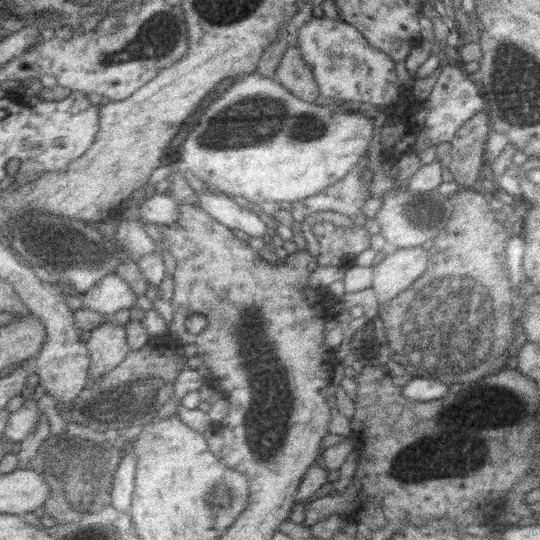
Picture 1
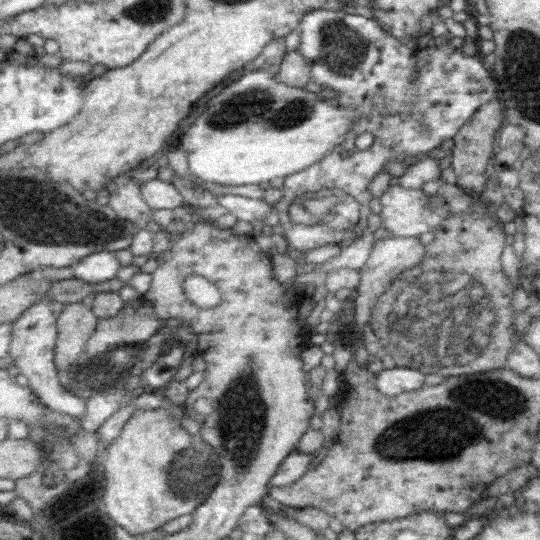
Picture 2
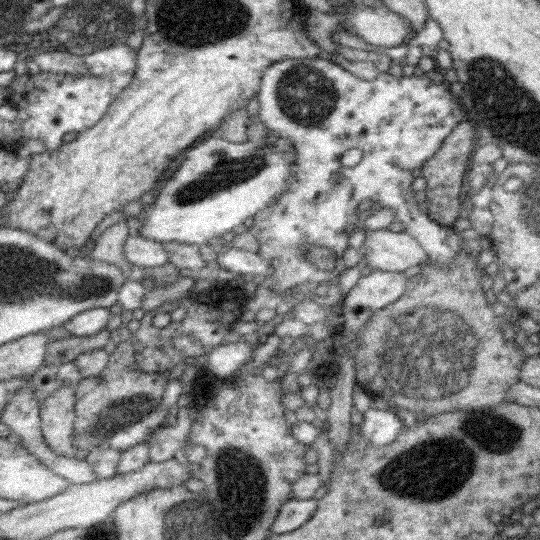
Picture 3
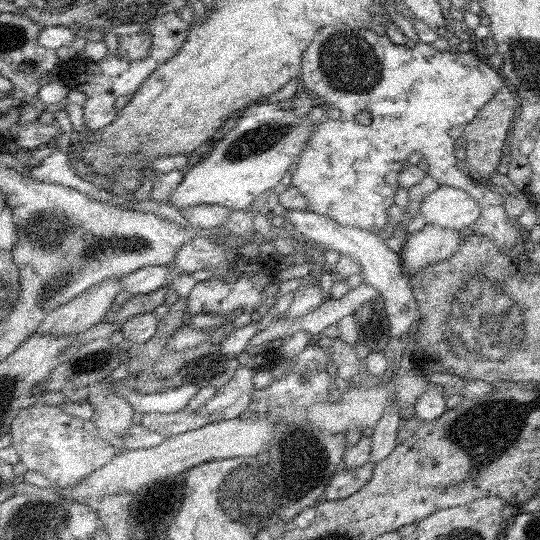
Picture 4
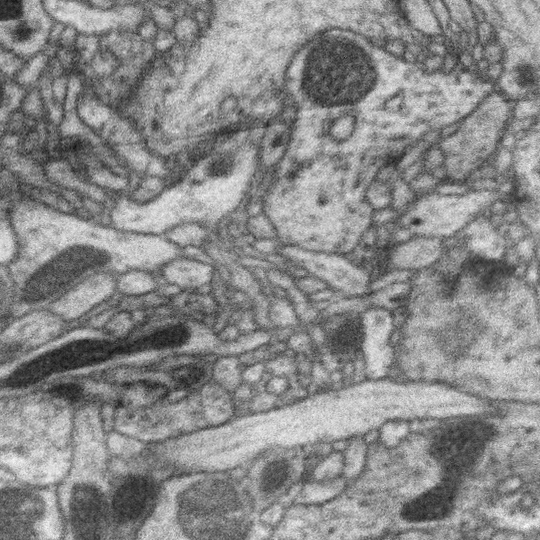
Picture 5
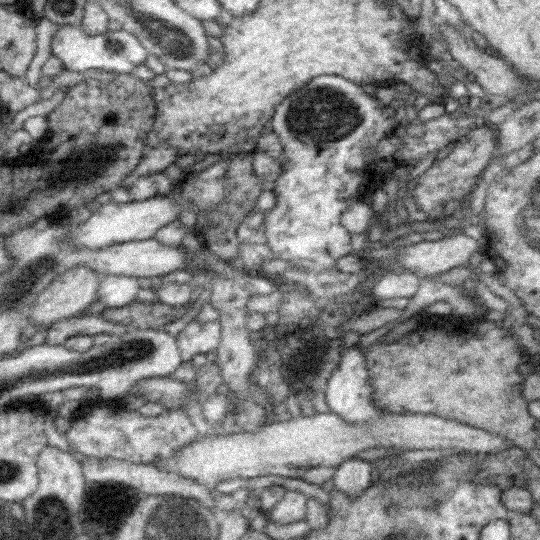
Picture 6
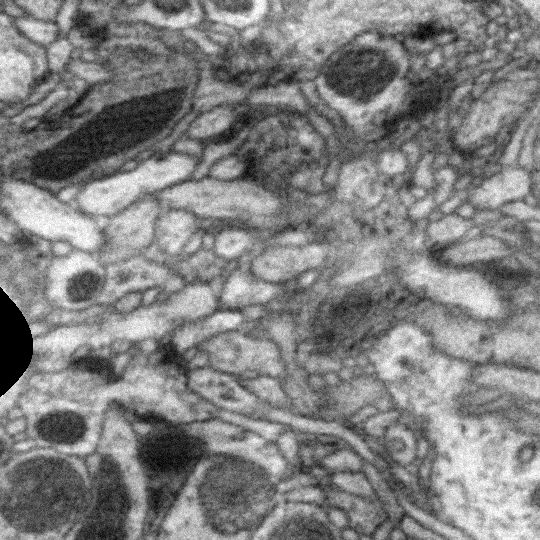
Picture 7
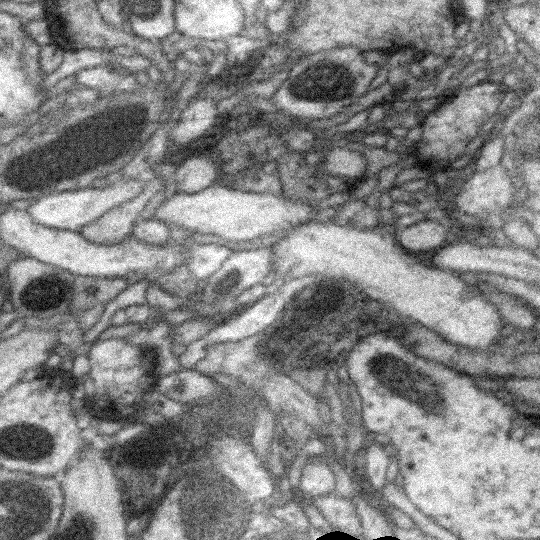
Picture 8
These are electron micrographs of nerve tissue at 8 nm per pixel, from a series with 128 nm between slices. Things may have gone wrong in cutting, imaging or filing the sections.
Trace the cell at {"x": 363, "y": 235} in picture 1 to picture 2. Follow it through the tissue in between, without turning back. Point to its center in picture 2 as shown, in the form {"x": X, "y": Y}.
{"x": 414, "y": 99}

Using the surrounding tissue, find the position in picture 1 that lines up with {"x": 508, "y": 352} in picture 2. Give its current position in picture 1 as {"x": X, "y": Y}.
{"x": 515, "y": 356}

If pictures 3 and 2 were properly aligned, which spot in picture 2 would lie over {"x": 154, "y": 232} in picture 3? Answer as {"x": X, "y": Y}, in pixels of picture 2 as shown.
{"x": 178, "y": 176}

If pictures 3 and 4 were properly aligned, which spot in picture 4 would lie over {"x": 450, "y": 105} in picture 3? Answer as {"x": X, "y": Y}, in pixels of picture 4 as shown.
{"x": 488, "y": 77}

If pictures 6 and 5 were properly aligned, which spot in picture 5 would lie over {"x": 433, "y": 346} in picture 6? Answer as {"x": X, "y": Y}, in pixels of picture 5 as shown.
{"x": 459, "y": 311}

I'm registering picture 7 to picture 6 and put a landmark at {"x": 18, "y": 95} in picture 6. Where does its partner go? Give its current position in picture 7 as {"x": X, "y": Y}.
{"x": 54, "y": 63}

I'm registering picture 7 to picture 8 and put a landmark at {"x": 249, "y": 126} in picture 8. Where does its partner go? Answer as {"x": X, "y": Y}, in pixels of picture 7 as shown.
{"x": 283, "y": 117}

